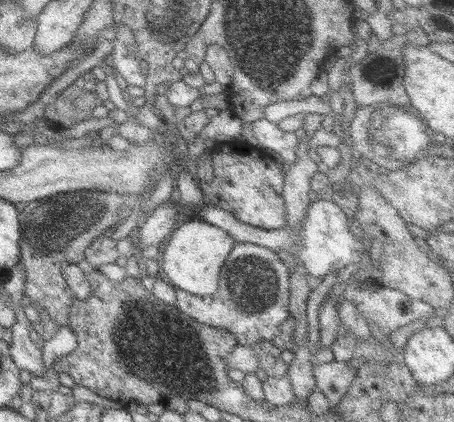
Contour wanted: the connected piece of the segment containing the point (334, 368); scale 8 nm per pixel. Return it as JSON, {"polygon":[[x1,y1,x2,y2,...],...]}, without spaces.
{"polygon":[[333,360,313,365,313,376,317,390,324,393,330,406,336,406,347,392,355,376,355,369,348,368,346,362]]}

